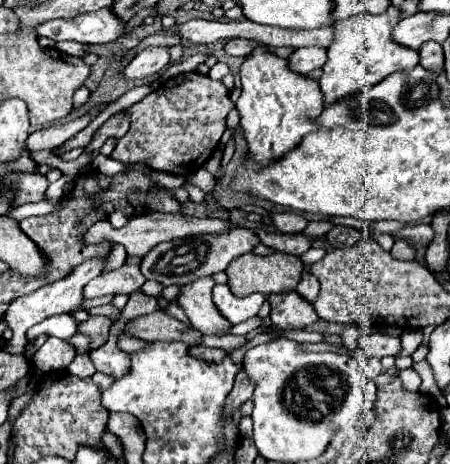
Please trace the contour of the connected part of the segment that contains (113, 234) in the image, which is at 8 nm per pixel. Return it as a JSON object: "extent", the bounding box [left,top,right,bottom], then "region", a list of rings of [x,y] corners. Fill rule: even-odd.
{"extent":[84,212,232,258],"region":[[[150,212],[150,214],[142,214],[136,218],[130,218],[128,224],[124,228],[112,228],[112,224],[108,220],[96,222],[96,226],[92,226],[86,236],[84,242],[118,242],[122,246],[126,246],[128,254],[134,258],[142,258],[144,254],[148,254],[148,250],[152,250],[156,244],[160,242],[168,242],[172,238],[186,238],[186,236],[198,236],[198,234],[222,234],[228,232],[232,228],[230,220],[220,220],[220,218],[194,218],[194,216],[186,216],[186,214],[160,214],[160,212]]]}

